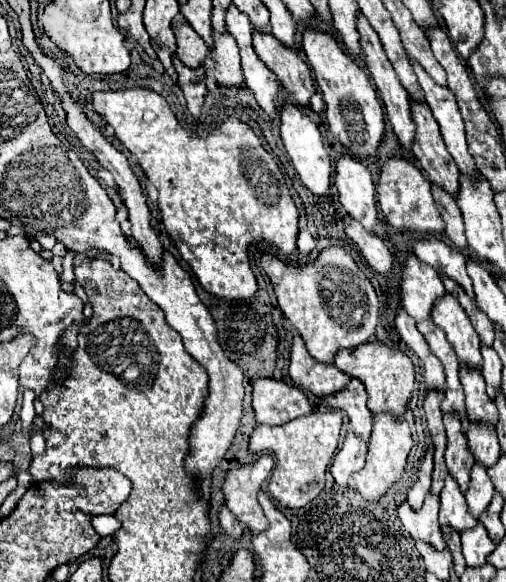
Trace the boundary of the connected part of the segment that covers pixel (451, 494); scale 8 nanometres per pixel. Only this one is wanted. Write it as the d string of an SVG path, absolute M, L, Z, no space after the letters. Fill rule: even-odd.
M452 476L446 478L446 484L440 492L440 526L452 526L454 530L462 532L476 526L476 518L468 514L468 506L464 494L460 492L456 480Z

